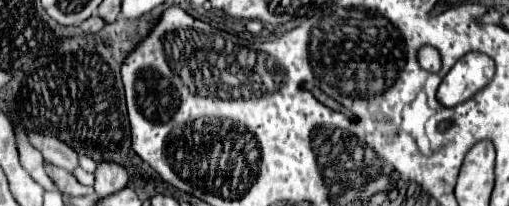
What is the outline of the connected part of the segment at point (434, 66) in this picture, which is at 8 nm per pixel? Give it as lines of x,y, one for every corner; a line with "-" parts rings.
422,47
418,53
418,63
426,71
438,71
440,69
440,55
434,47

